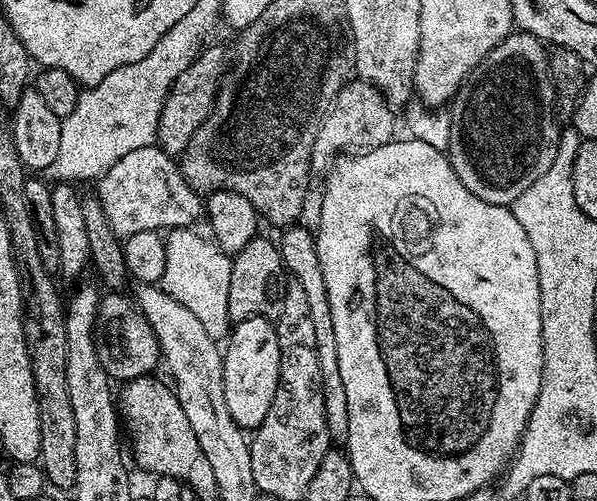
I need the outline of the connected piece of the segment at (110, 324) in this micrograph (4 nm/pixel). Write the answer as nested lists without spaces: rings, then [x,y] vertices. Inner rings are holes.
[[[121,291],[106,292],[97,312],[95,347],[99,363],[103,363],[107,375],[117,383],[150,376],[154,372],[153,368],[162,360],[161,344],[157,341],[155,331],[151,331],[151,323],[147,323],[136,304],[130,298],[128,301],[124,295]]]

